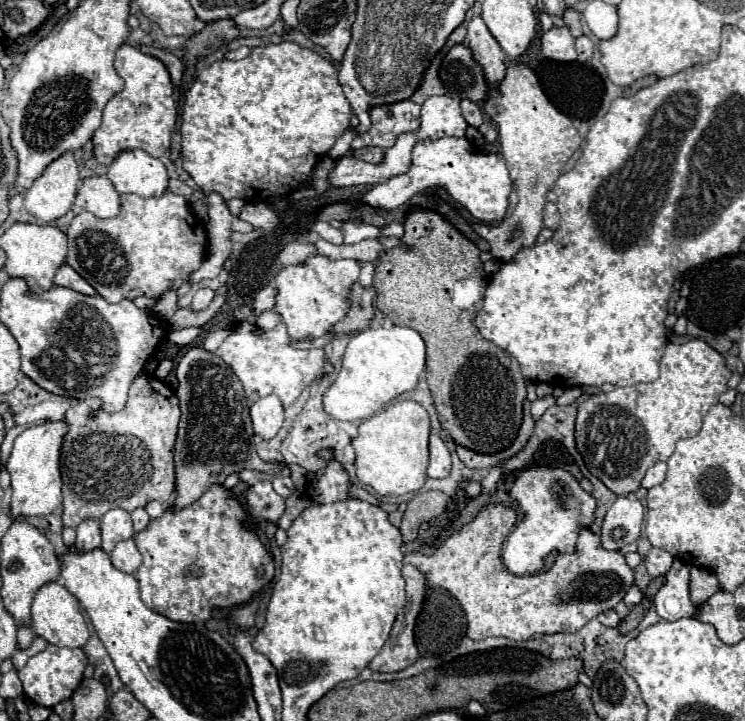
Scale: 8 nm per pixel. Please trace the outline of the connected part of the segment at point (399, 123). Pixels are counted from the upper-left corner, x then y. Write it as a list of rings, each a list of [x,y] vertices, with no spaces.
[[[400,101],[394,105],[374,107],[370,111],[372,129],[356,135],[352,141],[352,149],[378,145],[382,149],[392,147],[400,133],[418,131],[420,129],[420,105],[414,101]]]

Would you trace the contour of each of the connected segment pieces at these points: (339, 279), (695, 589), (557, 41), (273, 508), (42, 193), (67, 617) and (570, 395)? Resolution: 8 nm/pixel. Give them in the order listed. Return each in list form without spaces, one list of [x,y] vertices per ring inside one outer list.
[[[310,255],[304,265],[290,265],[278,273],[274,285],[278,289],[276,311],[282,313],[282,321],[294,339],[306,335],[320,337],[334,327],[348,311],[348,295],[354,281],[358,281],[360,265],[352,259],[330,261],[322,255]]]
[[[692,567],[690,573],[690,599],[696,607],[704,605],[714,593],[720,591],[720,583],[710,569]]]
[[[552,27],[542,35],[542,55],[550,61],[570,63],[576,59],[574,37],[568,27]]]
[[[258,481],[246,493],[246,509],[256,523],[266,521],[276,525],[284,513],[284,499],[272,489],[270,481]]]
[[[72,153],[52,161],[24,193],[24,207],[36,219],[52,223],[66,215],[78,193],[78,167]]]
[[[56,581],[46,583],[36,593],[34,603],[32,603],[32,629],[38,637],[42,637],[48,643],[58,645],[58,647],[84,647],[90,637],[78,599],[64,585],[56,583]]]
[[[568,387],[568,389],[564,391],[564,395],[560,395],[560,397],[556,399],[556,403],[558,403],[560,407],[562,407],[562,405],[570,405],[570,403],[574,403],[580,395],[582,395],[580,387]]]

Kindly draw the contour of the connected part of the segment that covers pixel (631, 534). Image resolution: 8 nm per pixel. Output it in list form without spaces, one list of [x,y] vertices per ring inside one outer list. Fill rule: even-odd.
[[[618,497],[614,505],[608,509],[602,523],[602,547],[604,549],[620,549],[626,543],[634,543],[640,537],[644,507],[632,497]]]

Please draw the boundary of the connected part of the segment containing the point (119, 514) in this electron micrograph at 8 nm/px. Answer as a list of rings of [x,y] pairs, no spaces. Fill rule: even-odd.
[[[110,509],[100,519],[100,531],[102,531],[102,549],[110,553],[118,541],[130,539],[134,535],[130,513],[124,509]]]

